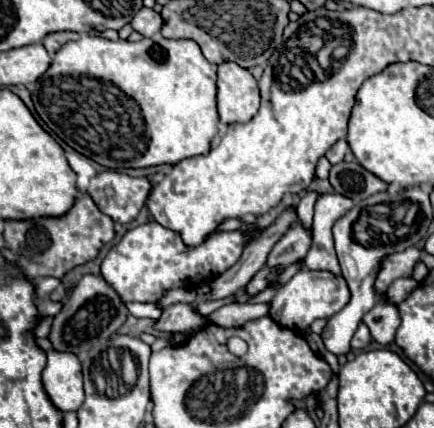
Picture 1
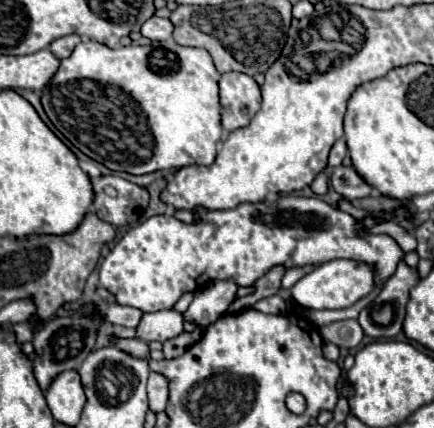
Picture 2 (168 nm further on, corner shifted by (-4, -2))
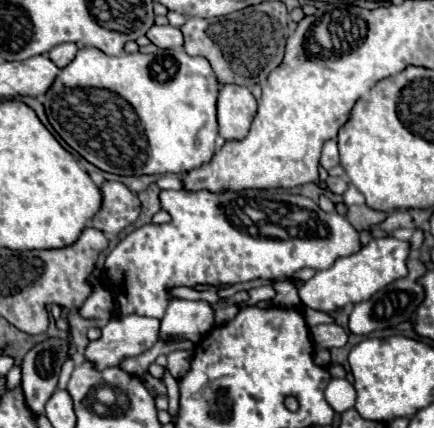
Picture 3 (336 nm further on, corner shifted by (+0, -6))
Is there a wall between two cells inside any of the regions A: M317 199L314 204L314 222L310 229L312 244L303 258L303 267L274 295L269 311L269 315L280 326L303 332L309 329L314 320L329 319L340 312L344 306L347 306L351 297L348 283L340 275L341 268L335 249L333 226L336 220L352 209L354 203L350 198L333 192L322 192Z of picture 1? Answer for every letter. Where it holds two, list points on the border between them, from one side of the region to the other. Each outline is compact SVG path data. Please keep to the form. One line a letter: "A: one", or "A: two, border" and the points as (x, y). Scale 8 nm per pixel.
A: two, border (303, 267), (326, 269), (339, 274)

